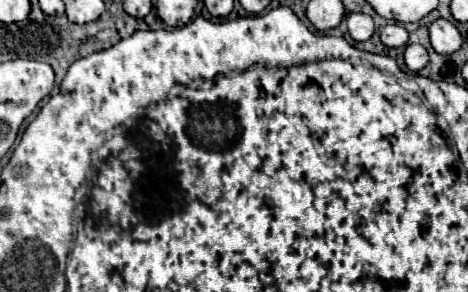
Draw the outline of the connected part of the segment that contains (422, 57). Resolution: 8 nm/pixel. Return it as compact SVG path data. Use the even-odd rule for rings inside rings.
M408 44L406 52L404 52L404 62L406 62L408 70L420 72L428 64L428 52L426 52L426 48L420 46L420 44Z

